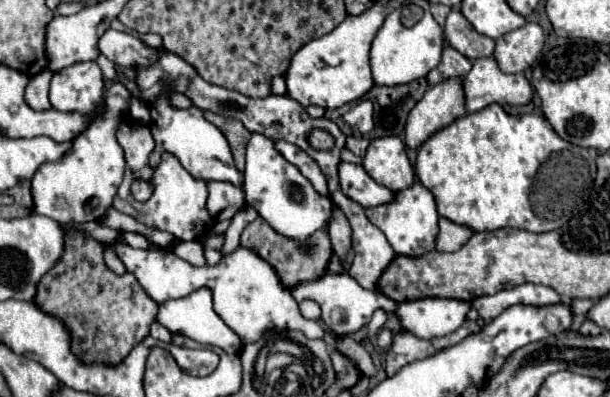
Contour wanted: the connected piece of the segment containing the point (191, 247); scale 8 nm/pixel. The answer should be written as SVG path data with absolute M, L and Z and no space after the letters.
M181 241L177 247L173 247L173 253L185 261L189 261L191 265L195 267L203 267L207 261L205 261L205 255L203 255L203 245L197 243L197 241L191 241L191 243L185 243Z

